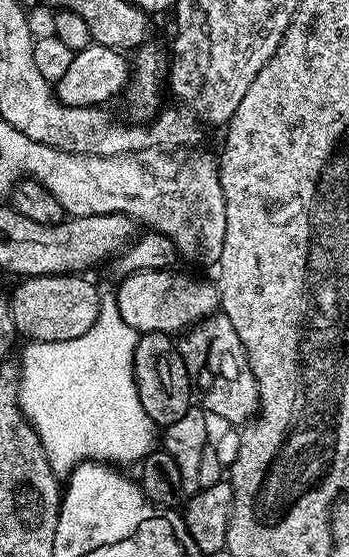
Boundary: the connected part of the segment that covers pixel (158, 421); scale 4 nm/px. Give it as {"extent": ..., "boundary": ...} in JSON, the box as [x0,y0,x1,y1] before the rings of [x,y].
{"extent":[135,333,193,427],"boundary":[[[140,333],[139,343],[135,345],[135,387],[141,400],[141,408],[145,408],[156,427],[171,426],[181,420],[186,410],[192,409],[193,389],[190,376],[179,354],[179,347],[170,333]]]}

